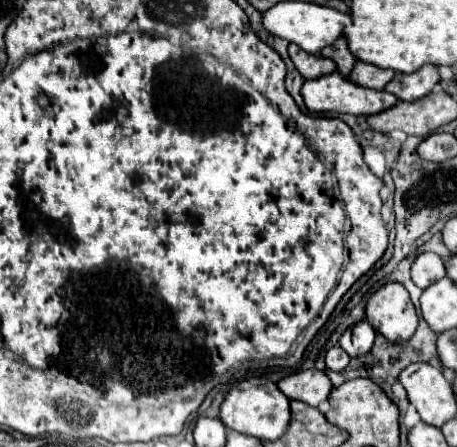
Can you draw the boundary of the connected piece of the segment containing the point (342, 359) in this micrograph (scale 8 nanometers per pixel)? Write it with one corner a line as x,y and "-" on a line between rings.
333,346
333,348
327,352
327,358
325,358
327,368
329,368
329,370
335,370
335,372
341,372
341,370
349,364
349,360
351,360
349,354
343,352
341,346

